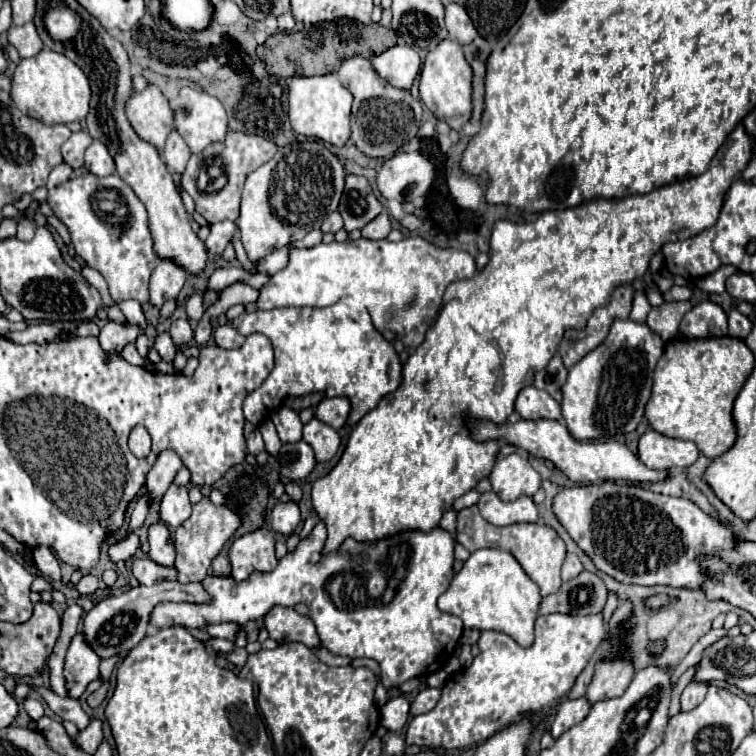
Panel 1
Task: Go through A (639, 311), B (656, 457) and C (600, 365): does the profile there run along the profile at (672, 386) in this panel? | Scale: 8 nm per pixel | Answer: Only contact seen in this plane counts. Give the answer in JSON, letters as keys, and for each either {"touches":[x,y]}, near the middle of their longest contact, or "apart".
{"A":"apart","B":{"touches":[677,438]},"C":{"touches":[652,380]}}

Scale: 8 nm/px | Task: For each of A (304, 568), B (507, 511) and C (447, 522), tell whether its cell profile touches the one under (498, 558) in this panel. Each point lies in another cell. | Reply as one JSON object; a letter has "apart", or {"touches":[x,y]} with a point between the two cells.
{"A":{"touches":[445,611]},"B":"apart","C":"apart"}

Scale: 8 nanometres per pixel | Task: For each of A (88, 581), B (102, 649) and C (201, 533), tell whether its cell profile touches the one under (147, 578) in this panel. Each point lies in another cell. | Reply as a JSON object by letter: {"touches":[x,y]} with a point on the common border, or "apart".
{"A":"apart","B":{"touches":[157,581]},"C":{"touches":[177,572]}}

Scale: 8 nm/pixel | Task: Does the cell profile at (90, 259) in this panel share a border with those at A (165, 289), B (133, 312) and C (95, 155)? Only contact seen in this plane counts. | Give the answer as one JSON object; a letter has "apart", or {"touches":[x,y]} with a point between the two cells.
{"A":{"touches":[149,280]},"B":{"touches":[132,299]},"C":{"touches":[99,175]}}

